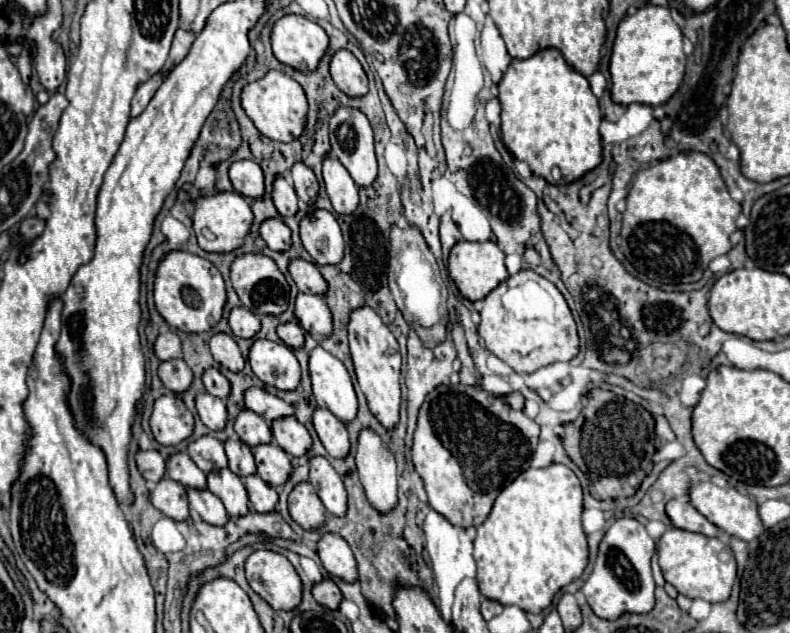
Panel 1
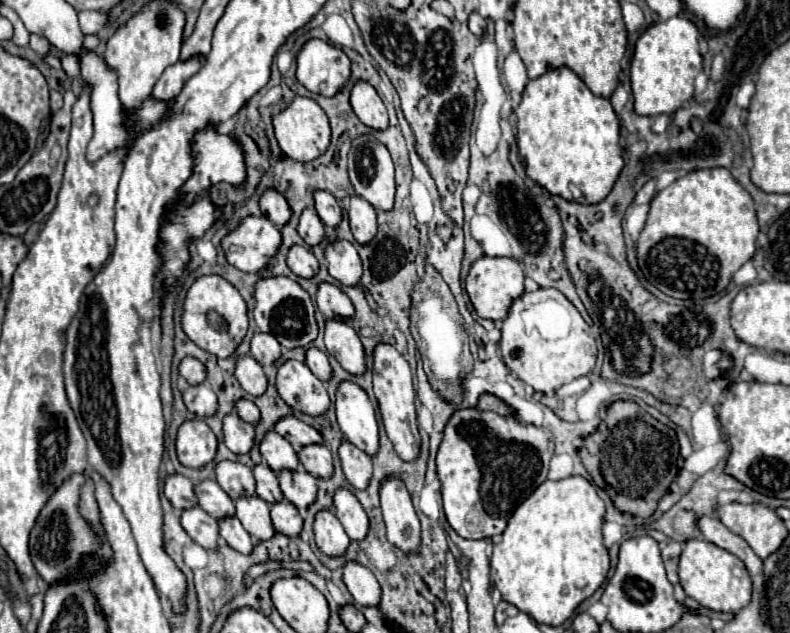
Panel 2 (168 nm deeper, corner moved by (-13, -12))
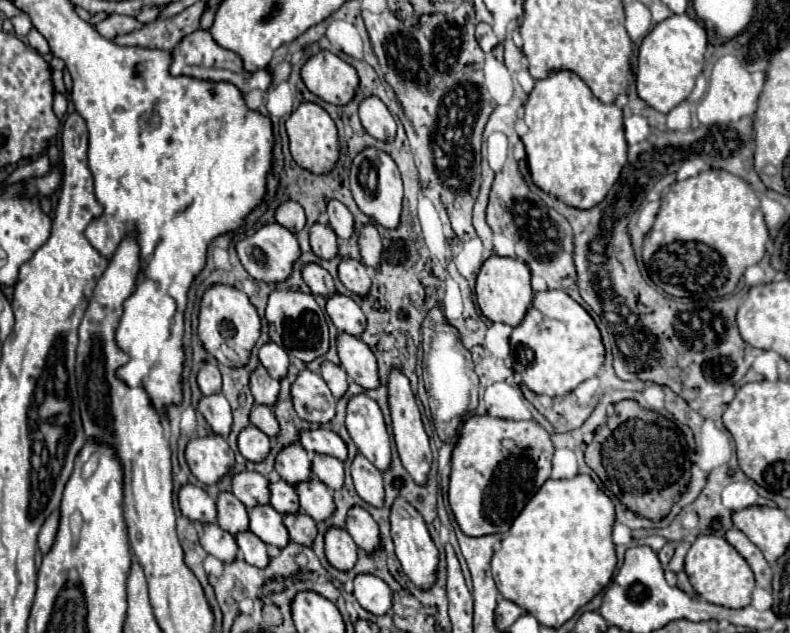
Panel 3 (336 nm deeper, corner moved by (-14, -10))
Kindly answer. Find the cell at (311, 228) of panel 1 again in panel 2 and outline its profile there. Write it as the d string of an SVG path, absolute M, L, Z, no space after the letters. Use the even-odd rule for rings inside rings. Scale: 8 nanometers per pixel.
M342 241L342 245L328 243L324 251L326 251L326 261L328 261L328 273L336 281L340 281L342 285L356 285L360 281L362 261L352 243L348 241Z

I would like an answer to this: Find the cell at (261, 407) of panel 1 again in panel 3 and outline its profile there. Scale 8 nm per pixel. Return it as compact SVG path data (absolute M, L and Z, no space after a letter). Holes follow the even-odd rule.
M317 427L317 429L311 429L311 431L303 431L303 437L299 437L299 443L307 451L331 455L331 457L337 457L341 461L347 459L347 445L345 445L345 441L337 433L333 433L331 429Z

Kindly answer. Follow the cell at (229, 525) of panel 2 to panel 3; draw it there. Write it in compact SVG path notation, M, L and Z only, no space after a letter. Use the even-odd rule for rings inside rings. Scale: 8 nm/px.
M245 531L245 533L239 533L235 539L239 545L239 551L243 553L243 559L249 565L255 565L259 569L265 569L269 565L267 547L263 541L259 541L259 537L255 537L251 531Z

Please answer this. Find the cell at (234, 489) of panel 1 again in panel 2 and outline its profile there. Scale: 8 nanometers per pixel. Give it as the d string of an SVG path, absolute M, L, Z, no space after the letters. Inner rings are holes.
M258 495L252 497L238 497L234 501L236 517L244 525L244 529L252 535L254 541L270 539L274 535L274 525L270 523L270 507Z

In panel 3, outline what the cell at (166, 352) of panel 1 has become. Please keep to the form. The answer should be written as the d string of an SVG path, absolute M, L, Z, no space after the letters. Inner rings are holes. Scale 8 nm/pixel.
M205 363L201 367L201 371L197 373L197 383L199 383L203 395L219 393L221 391L221 373L219 373L219 369L211 363Z

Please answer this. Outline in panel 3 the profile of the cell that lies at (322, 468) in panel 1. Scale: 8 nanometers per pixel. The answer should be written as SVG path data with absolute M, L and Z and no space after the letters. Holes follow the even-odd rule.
M361 507L351 509L351 513L347 515L347 533L353 537L355 545L359 549L363 549L365 553L373 553L373 551L377 551L381 547L379 525Z

